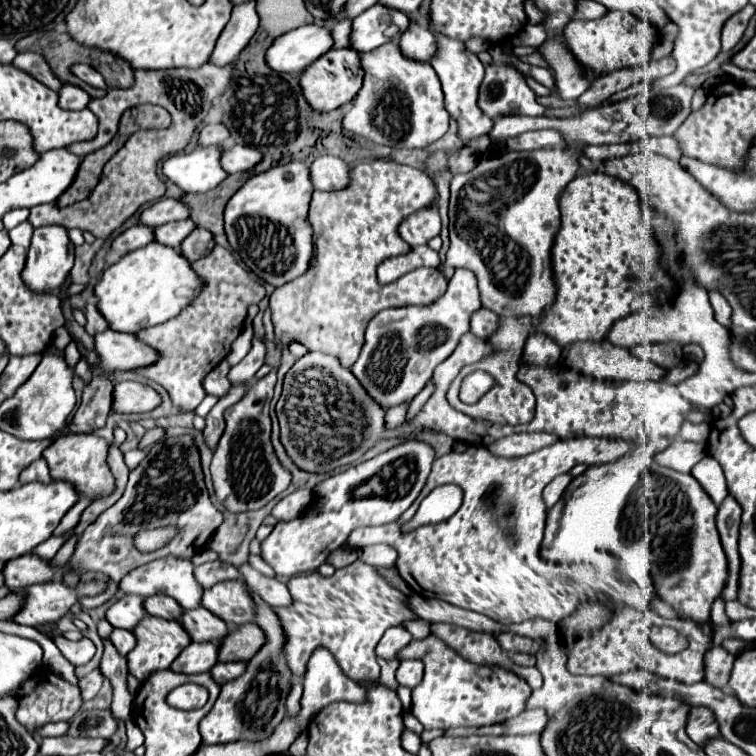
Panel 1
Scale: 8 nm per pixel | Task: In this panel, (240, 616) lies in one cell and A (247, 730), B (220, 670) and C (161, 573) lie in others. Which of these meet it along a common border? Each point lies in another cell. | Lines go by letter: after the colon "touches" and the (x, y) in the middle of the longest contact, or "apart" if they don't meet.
A: touches (256, 607)
B: apart
C: touches (202, 597)

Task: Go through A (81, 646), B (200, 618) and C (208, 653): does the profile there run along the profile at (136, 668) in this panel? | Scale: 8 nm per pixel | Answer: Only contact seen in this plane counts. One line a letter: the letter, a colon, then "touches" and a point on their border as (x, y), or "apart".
A: apart
B: touches (186, 631)
C: touches (179, 654)

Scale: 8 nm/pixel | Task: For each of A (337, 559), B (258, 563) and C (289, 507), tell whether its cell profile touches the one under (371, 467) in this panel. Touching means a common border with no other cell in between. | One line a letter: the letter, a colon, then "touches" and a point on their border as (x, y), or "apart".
A: touches (333, 551)
B: touches (268, 564)
C: touches (301, 513)

